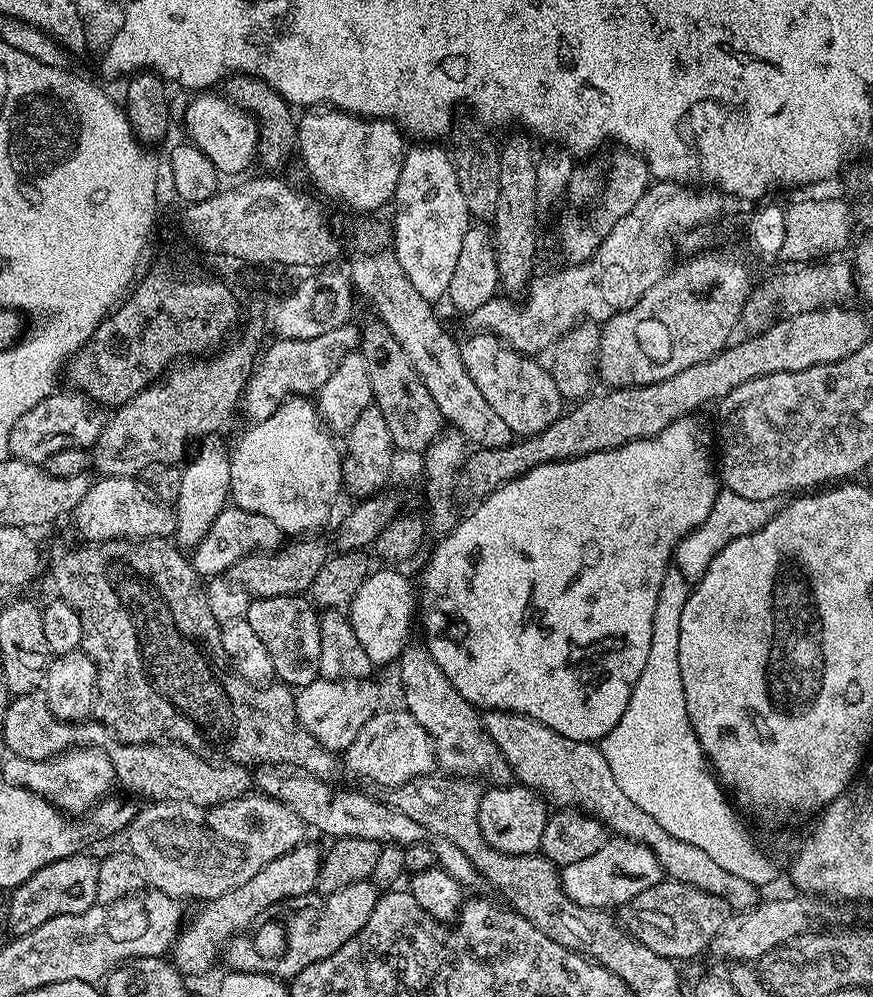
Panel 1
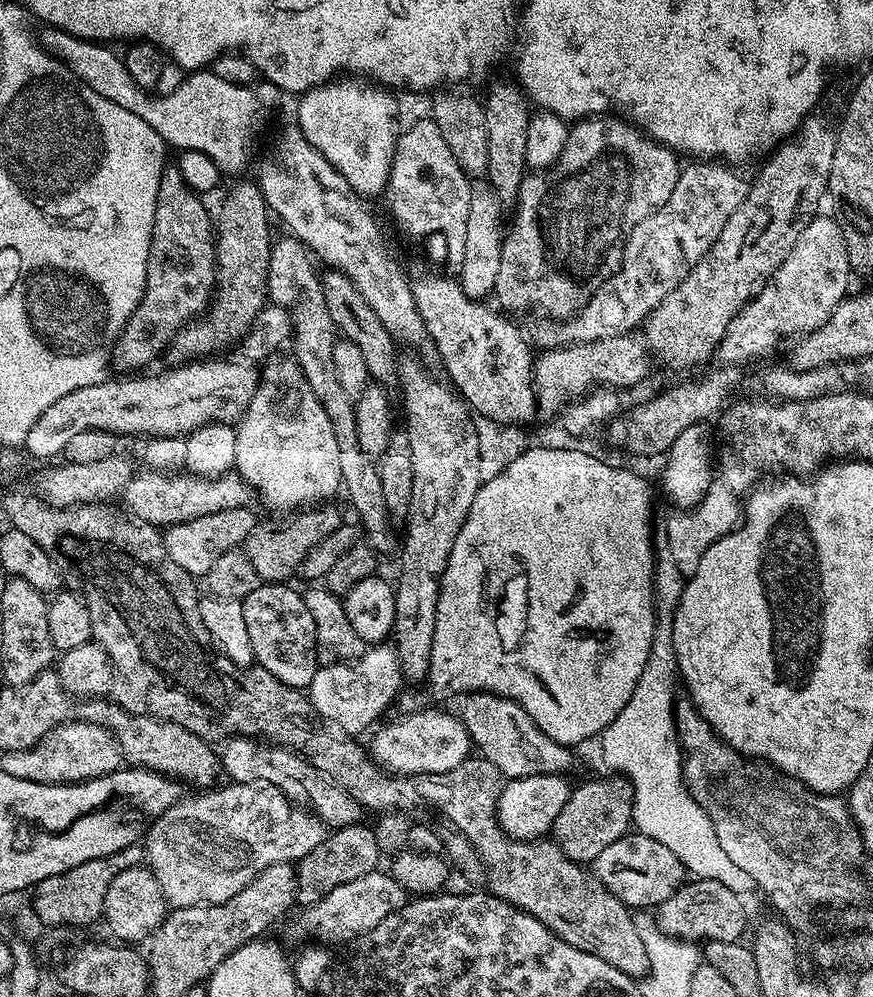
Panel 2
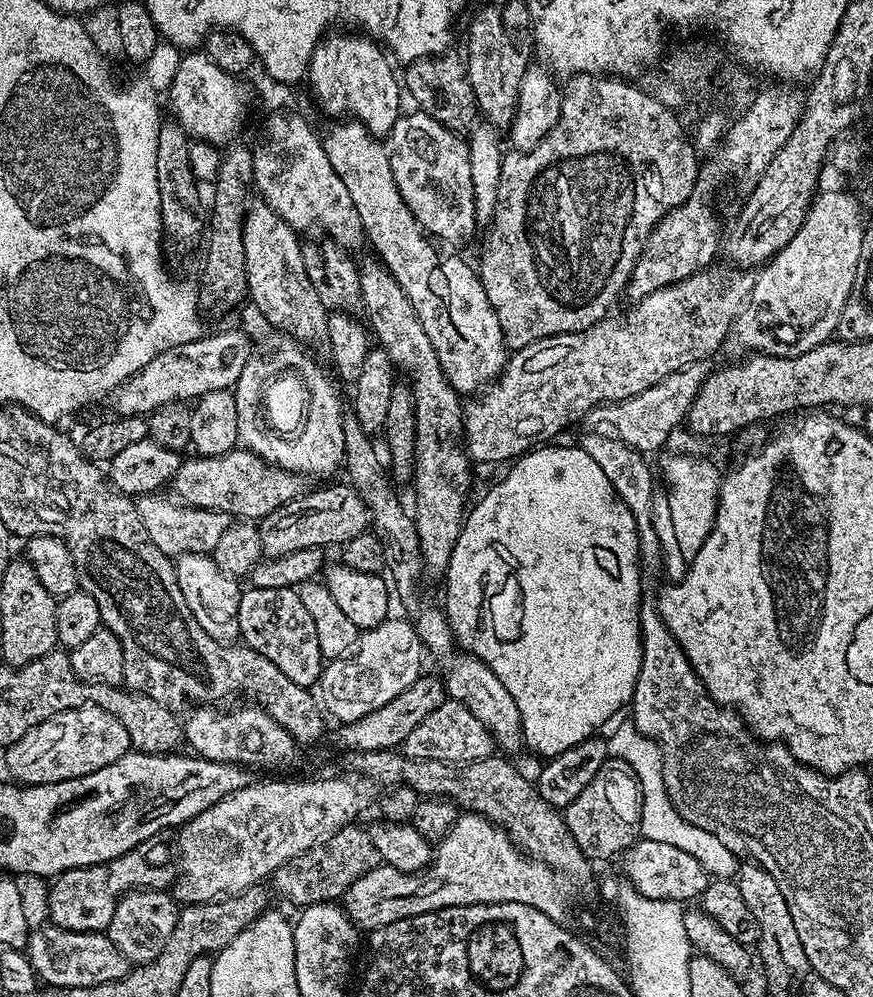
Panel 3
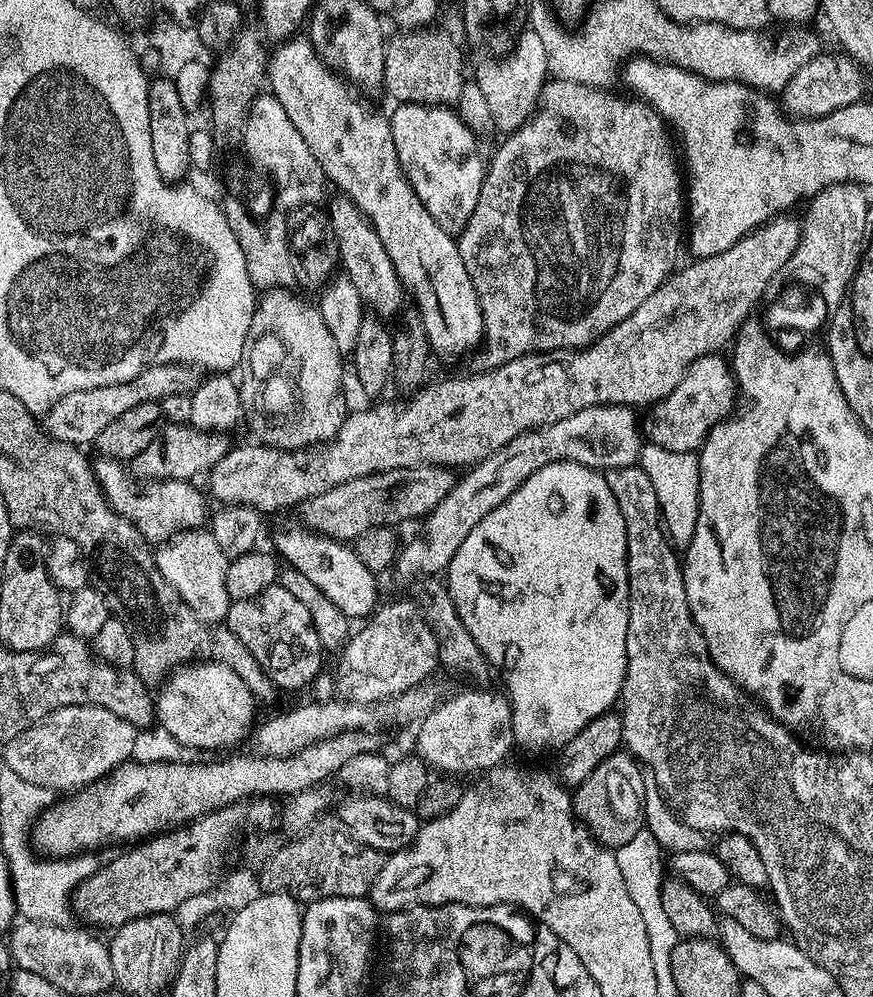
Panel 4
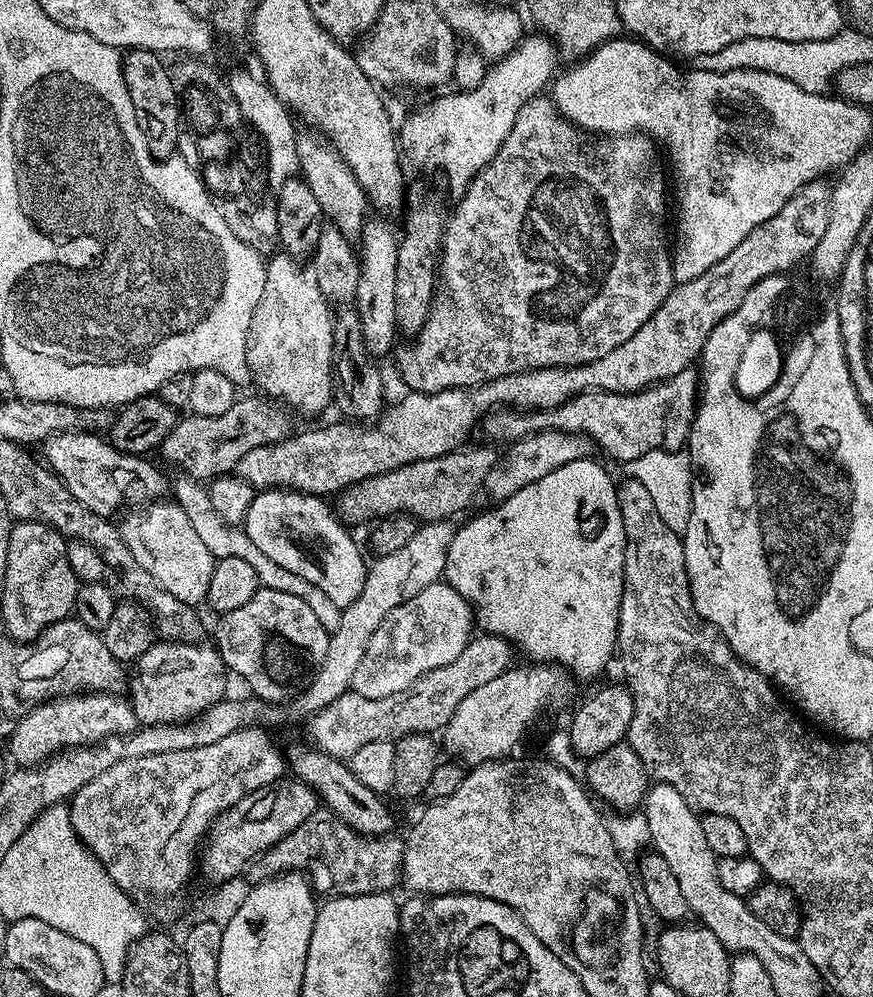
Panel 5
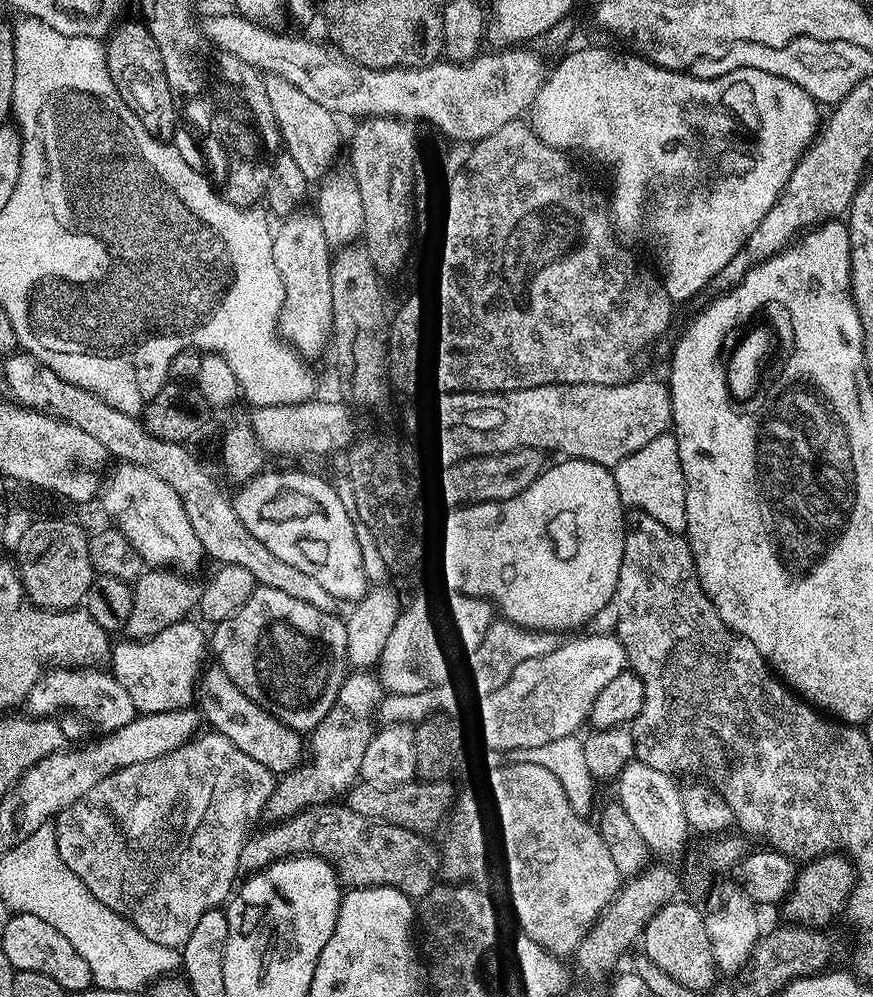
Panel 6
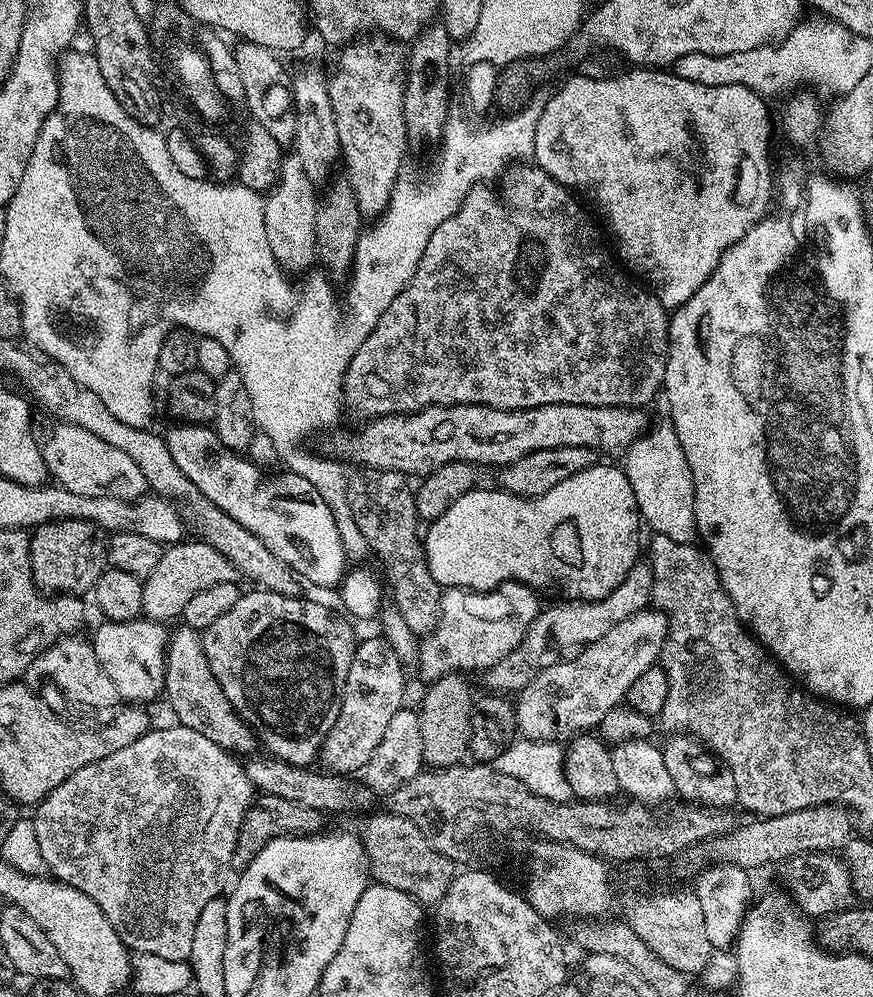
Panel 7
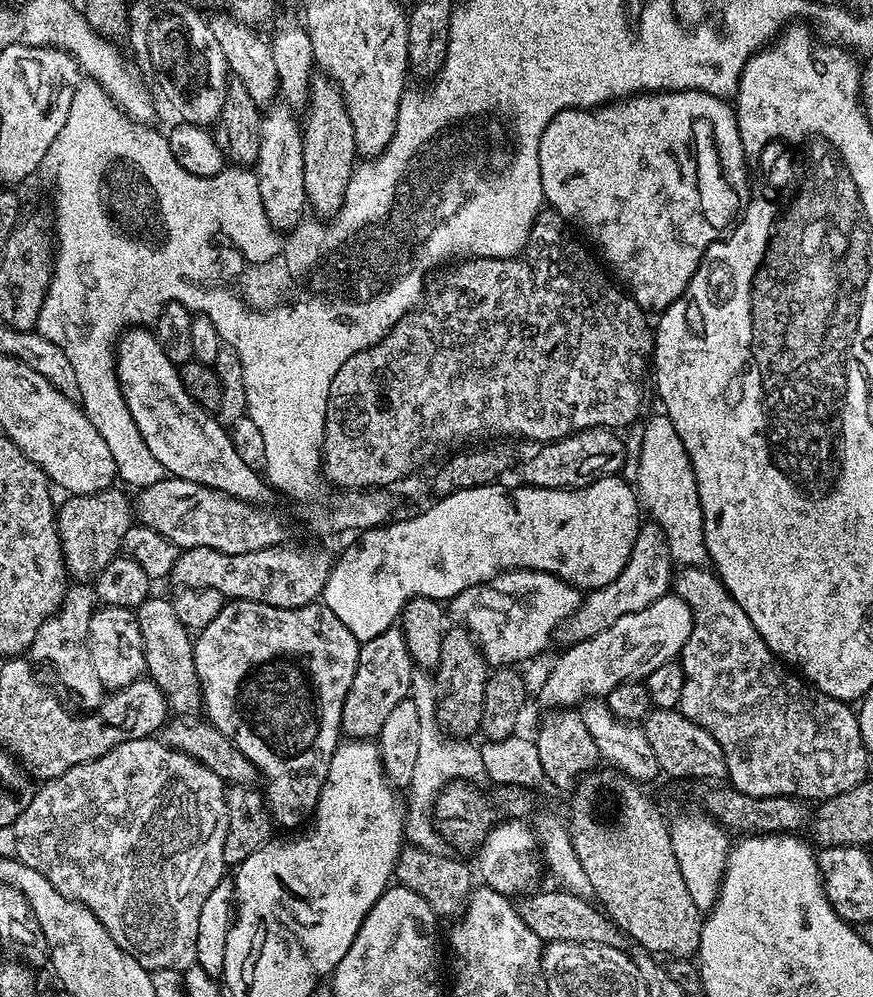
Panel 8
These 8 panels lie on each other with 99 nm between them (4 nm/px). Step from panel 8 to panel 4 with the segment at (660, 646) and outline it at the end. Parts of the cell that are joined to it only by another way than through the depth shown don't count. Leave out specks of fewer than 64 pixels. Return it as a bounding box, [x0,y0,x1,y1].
[415,692,514,774]

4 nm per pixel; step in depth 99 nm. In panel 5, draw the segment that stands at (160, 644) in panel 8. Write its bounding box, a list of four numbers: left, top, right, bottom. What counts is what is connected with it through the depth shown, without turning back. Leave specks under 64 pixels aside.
[288,744,395,835]

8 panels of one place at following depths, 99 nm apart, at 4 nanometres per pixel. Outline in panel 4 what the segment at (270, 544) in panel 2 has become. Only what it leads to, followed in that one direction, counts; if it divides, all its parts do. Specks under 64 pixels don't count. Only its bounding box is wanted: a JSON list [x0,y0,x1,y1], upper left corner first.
[298,464,453,542]

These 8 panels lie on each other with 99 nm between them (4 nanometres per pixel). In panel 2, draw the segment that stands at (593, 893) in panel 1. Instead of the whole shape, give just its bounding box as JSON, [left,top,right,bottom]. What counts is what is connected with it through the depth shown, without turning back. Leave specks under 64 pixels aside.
[590,831,686,910]

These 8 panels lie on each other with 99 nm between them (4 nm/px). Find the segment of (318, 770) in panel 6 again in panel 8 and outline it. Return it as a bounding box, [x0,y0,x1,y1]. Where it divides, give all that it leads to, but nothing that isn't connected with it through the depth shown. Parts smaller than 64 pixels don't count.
[342,626,414,740]

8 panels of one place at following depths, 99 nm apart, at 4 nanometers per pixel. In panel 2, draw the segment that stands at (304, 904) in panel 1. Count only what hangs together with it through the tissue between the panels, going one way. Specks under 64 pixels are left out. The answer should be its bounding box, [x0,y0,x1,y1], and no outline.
[292,870,410,945]

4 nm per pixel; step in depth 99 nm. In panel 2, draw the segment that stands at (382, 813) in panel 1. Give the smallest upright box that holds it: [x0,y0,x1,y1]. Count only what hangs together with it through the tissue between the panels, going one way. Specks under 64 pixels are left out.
[222,736,361,830]

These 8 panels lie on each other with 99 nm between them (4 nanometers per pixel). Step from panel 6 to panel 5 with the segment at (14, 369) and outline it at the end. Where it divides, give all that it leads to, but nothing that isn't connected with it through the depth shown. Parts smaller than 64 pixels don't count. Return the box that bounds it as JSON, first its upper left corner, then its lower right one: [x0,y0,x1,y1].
[174,474,342,634]

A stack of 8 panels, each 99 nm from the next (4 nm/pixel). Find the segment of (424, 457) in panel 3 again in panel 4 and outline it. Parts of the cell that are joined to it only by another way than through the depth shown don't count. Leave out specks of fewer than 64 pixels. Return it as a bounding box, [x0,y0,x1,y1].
[326,194,406,318]

